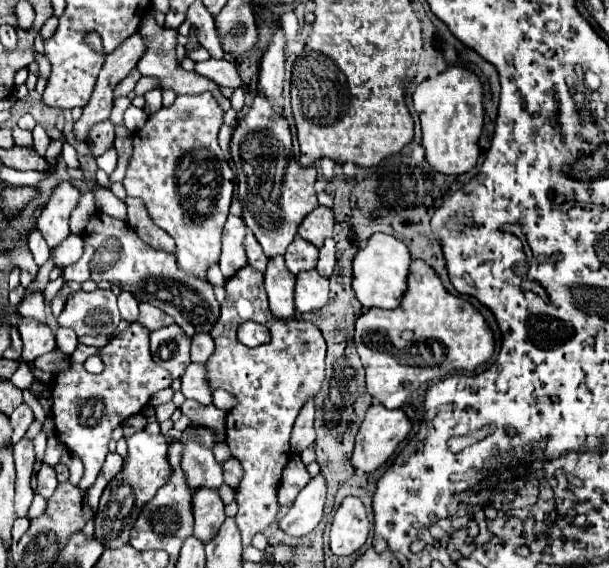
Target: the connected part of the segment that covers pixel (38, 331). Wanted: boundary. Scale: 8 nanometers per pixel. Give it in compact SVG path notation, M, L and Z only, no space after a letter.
M20 318L18 332L24 342L24 352L22 352L24 362L32 362L40 354L56 350L54 334L52 334L50 326L44 322L38 322L34 318Z

